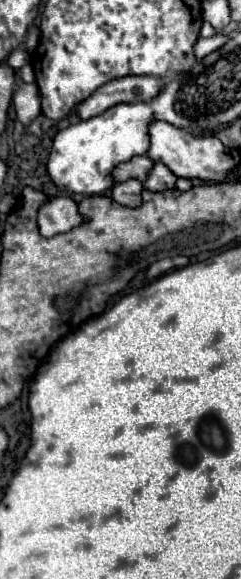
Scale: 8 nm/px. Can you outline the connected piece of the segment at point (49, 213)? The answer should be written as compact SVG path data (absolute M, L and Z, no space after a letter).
M53 196L45 204L41 204L37 224L45 238L69 232L71 228L79 226L77 204L69 196Z

